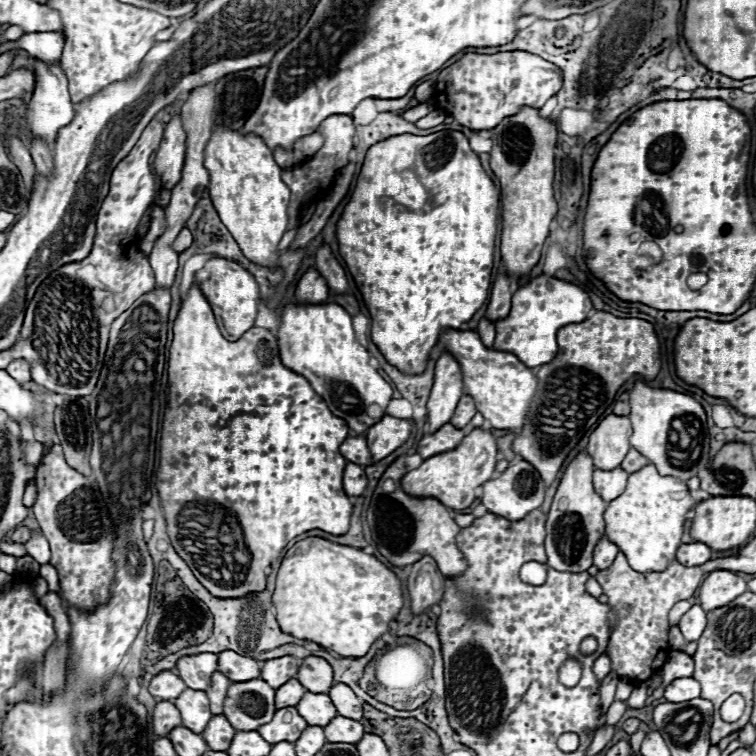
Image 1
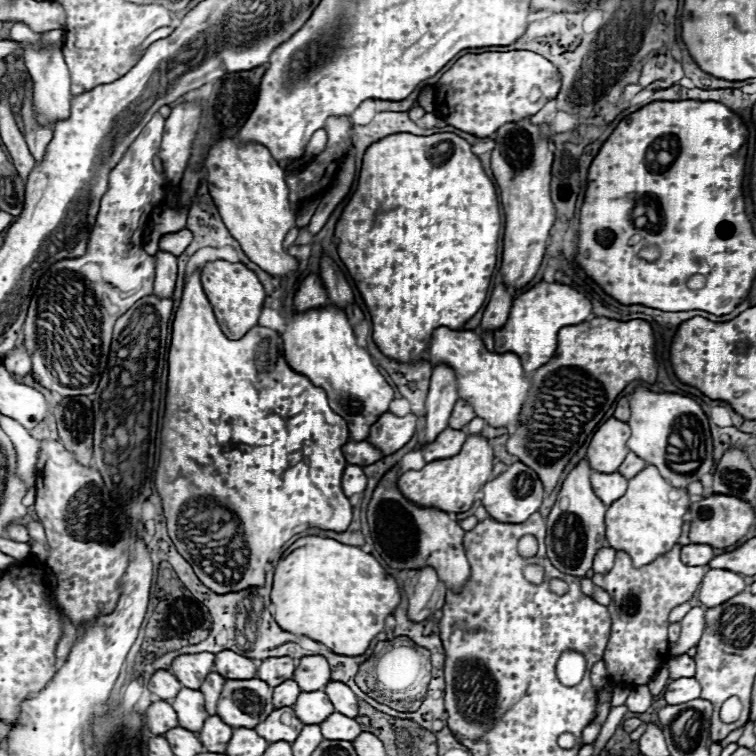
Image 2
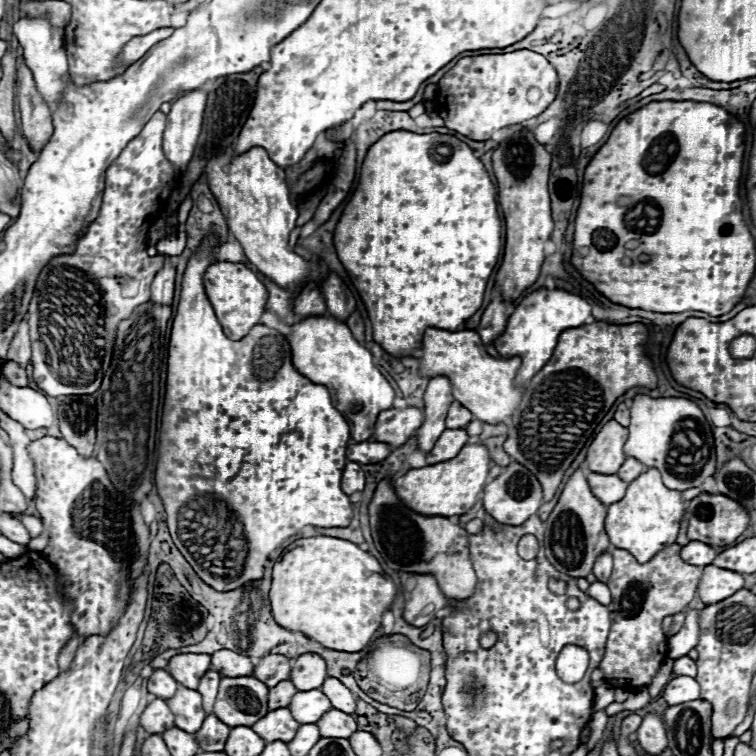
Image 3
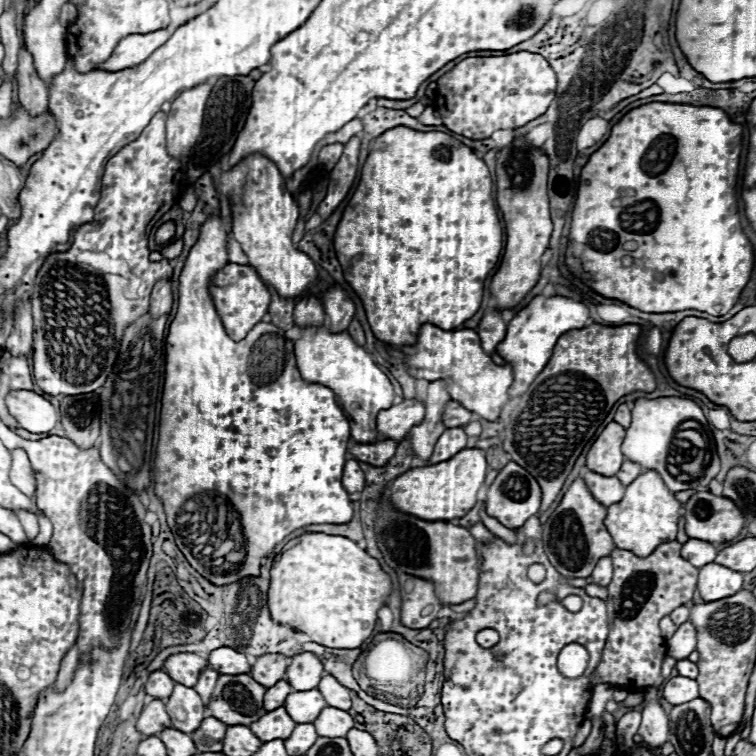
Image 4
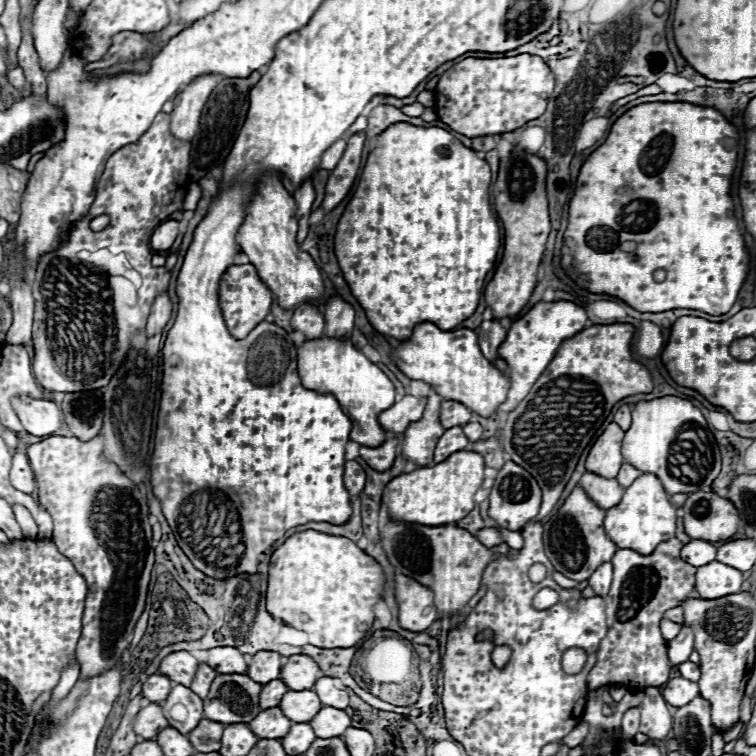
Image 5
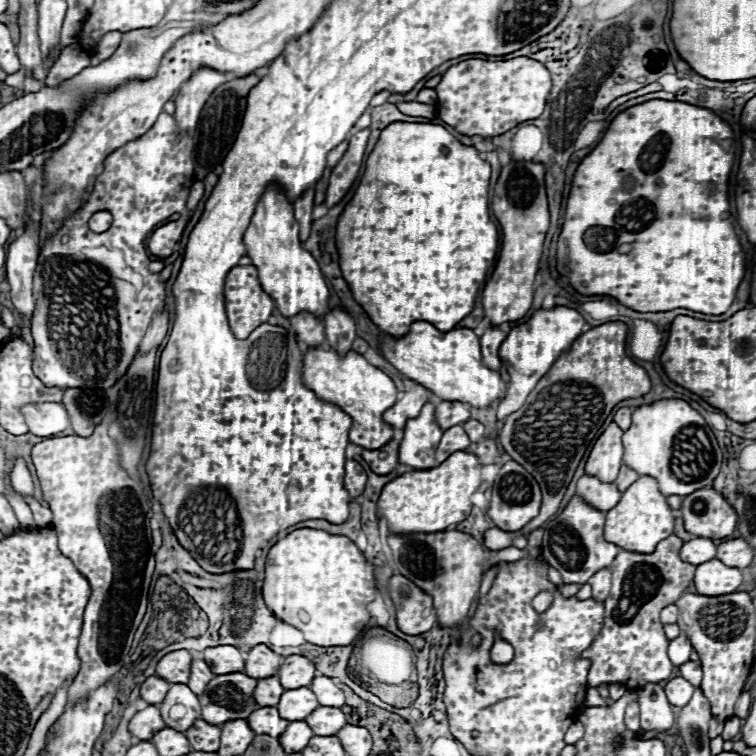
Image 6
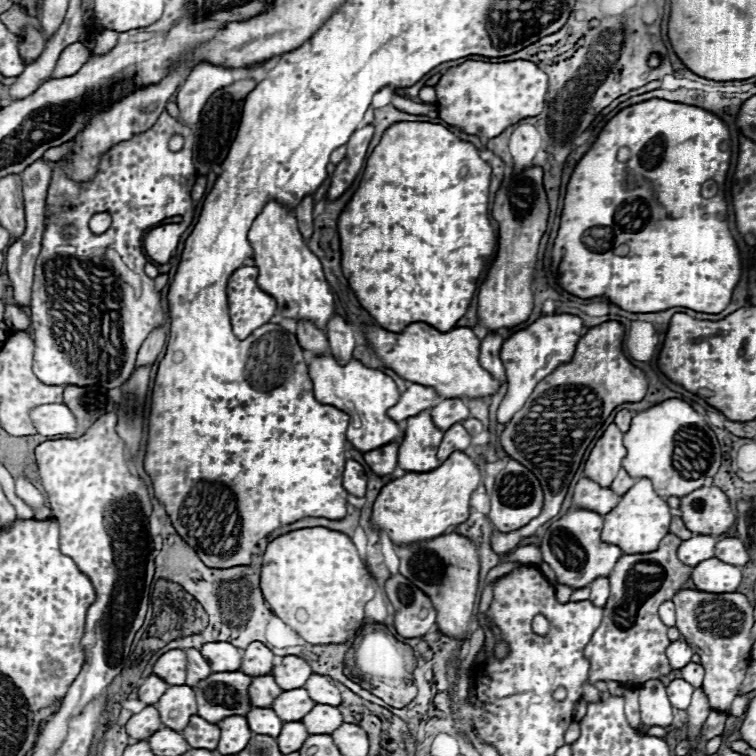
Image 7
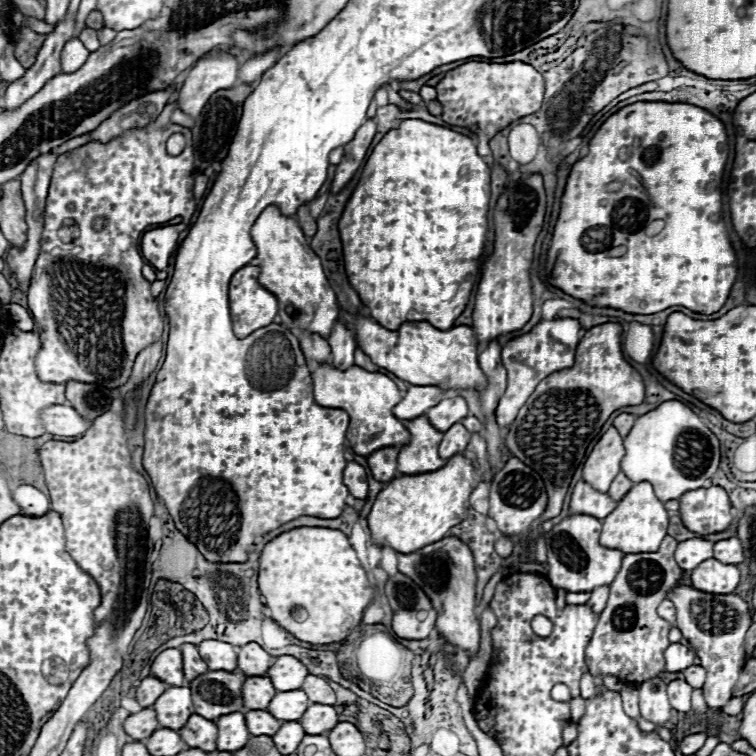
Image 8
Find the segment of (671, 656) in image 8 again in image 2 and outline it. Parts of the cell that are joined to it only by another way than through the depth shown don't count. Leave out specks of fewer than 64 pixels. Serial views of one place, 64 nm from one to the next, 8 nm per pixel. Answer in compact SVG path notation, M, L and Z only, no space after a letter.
M696 606L692 608L684 618L682 618L682 634L680 634L680 640L676 644L670 646L670 654L672 656L680 656L680 654L686 654L688 648L696 646L702 632L704 632L704 612L706 608L702 606Z

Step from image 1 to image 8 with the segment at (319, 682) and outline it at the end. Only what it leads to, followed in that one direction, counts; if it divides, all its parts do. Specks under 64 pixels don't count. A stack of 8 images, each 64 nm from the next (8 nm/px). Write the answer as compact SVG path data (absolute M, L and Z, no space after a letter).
M278 656L268 670L268 678L278 692L298 690L308 674L308 668L294 656Z

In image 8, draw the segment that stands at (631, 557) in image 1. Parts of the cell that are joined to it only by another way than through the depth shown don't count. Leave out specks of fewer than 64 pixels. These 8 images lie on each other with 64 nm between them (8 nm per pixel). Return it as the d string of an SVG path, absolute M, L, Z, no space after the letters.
M638 482L632 490L618 502L618 506L604 518L604 528L600 536L600 544L606 548L622 550L624 554L642 554L642 552L656 552L662 538L666 536L668 528L668 512L664 502L654 496L652 484Z

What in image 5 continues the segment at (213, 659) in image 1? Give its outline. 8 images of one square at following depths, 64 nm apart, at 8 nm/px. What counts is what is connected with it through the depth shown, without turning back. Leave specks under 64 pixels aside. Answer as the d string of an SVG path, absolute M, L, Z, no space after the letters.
M172 652L168 654L158 672L164 672L164 676L172 676L172 682L176 684L184 684L190 686L194 676L196 676L196 668L198 668L198 660L190 654L190 652Z

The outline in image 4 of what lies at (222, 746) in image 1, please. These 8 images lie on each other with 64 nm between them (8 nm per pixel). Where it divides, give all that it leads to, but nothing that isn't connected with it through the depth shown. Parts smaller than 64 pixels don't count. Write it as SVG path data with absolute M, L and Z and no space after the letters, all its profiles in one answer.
M208 716L202 720L200 728L192 732L192 740L200 752L220 752L222 740L226 736L226 728L228 728L226 724Z

